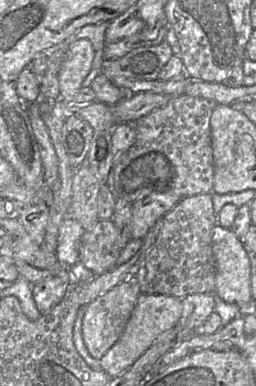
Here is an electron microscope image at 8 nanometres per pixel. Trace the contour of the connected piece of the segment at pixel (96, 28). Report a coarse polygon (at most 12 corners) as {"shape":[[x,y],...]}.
{"shape":[[107,21],[85,25],[67,38],[68,45],[88,39],[94,50],[92,67],[82,82],[89,87],[101,73]]}

